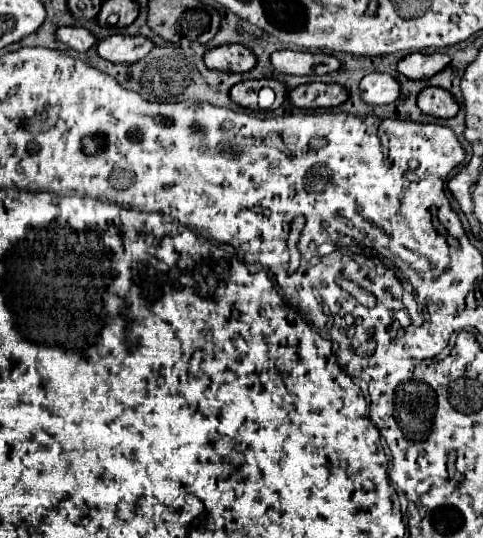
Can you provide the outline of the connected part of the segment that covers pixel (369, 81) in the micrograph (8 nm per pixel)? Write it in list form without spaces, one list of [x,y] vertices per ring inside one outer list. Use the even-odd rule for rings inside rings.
[[[383,72],[367,74],[361,80],[359,90],[367,104],[391,104],[399,98],[399,82],[391,74]]]

